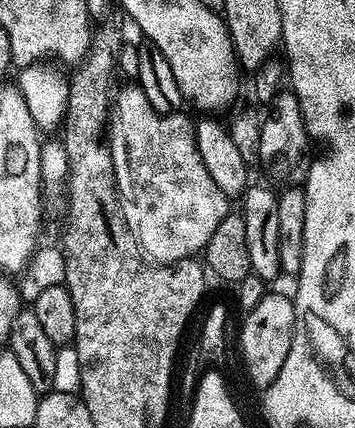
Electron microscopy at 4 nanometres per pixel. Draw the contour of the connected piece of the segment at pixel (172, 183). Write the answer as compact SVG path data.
M139 85L124 87L114 95L114 118L107 134L116 166L116 190L123 203L124 220L136 239L141 252L153 264L171 265L179 259L199 256L222 219L230 212L230 197L218 189L214 177L206 173L198 153L193 122L184 113L160 115L146 101L146 93Z

